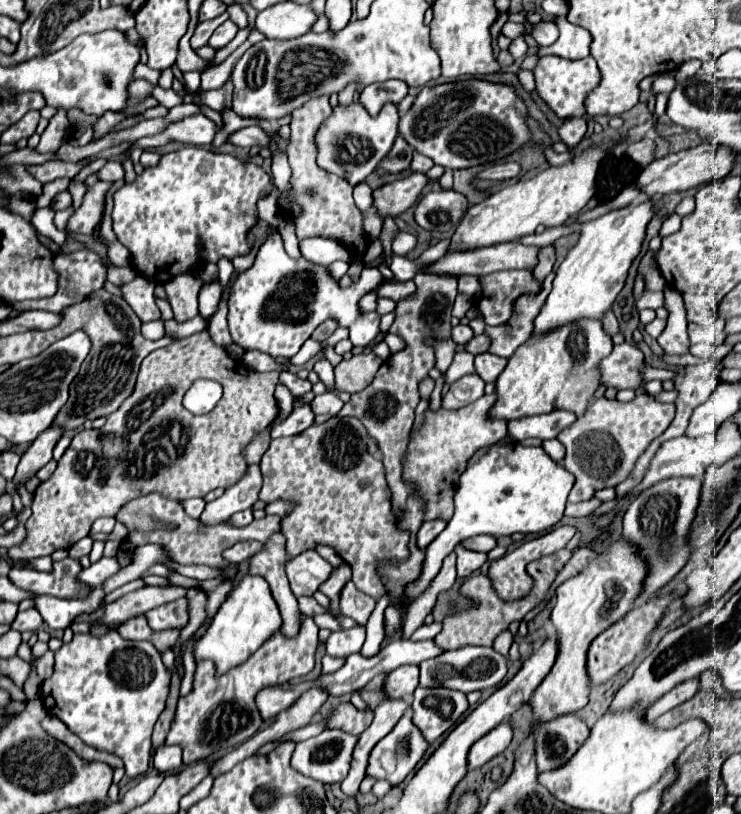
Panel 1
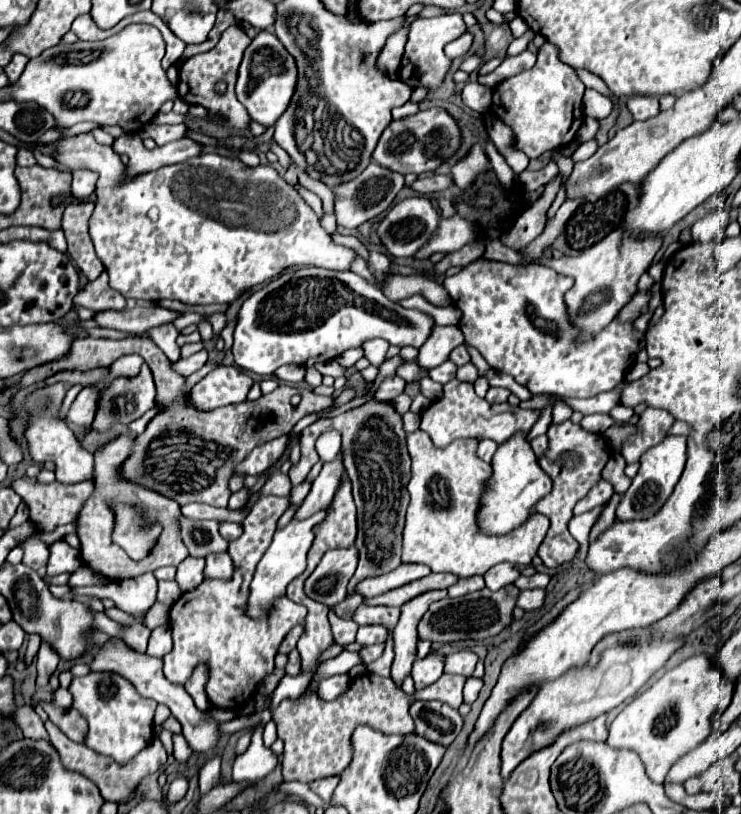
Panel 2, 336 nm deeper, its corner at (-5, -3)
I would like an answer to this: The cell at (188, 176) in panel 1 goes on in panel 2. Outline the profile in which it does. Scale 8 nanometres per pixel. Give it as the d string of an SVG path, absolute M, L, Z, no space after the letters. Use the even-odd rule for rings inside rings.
M89 132L55 140L51 158L69 170L89 168L97 172L99 200L89 220L89 232L95 254L109 274L109 286L125 298L151 302L169 298L185 304L231 304L247 290L279 276L291 266L347 270L351 260L357 256L353 250L337 246L331 240L331 236L321 228L315 212L271 164L249 168L235 156L201 154L181 164L163 166L157 172L135 176L121 184L125 164L111 146L97 144Z

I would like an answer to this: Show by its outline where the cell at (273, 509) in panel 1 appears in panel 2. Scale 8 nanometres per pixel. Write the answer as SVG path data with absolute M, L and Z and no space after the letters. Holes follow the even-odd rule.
M343 452L333 462L325 462L319 476L313 480L313 488L309 496L303 500L299 506L295 518L307 518L309 514L315 514L321 506L329 506L333 500L335 492L339 490L341 482L345 476L345 466L343 466Z

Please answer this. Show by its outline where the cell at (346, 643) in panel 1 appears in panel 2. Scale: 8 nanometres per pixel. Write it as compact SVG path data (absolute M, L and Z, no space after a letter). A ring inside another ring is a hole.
M361 626L357 632L357 642L361 646L371 646L377 642L385 642L389 636L389 630L385 626Z

